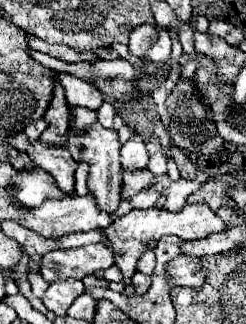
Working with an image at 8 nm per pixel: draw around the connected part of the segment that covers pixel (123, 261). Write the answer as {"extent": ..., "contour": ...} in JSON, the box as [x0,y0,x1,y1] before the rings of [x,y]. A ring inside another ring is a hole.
{"extent":[104,204,224,280],"contour":[[[194,204],[194,206],[184,206],[184,210],[180,214],[172,214],[168,210],[158,210],[158,208],[146,208],[146,210],[130,210],[128,214],[114,218],[112,226],[104,228],[106,236],[112,242],[112,250],[114,250],[114,264],[118,266],[118,270],[122,272],[122,276],[126,280],[132,278],[132,274],[136,272],[136,262],[138,258],[148,250],[146,244],[150,238],[160,240],[166,234],[174,234],[180,236],[184,240],[196,240],[196,238],[206,238],[208,234],[220,232],[224,230],[224,222],[216,216],[216,212],[206,206],[206,204]]]}

